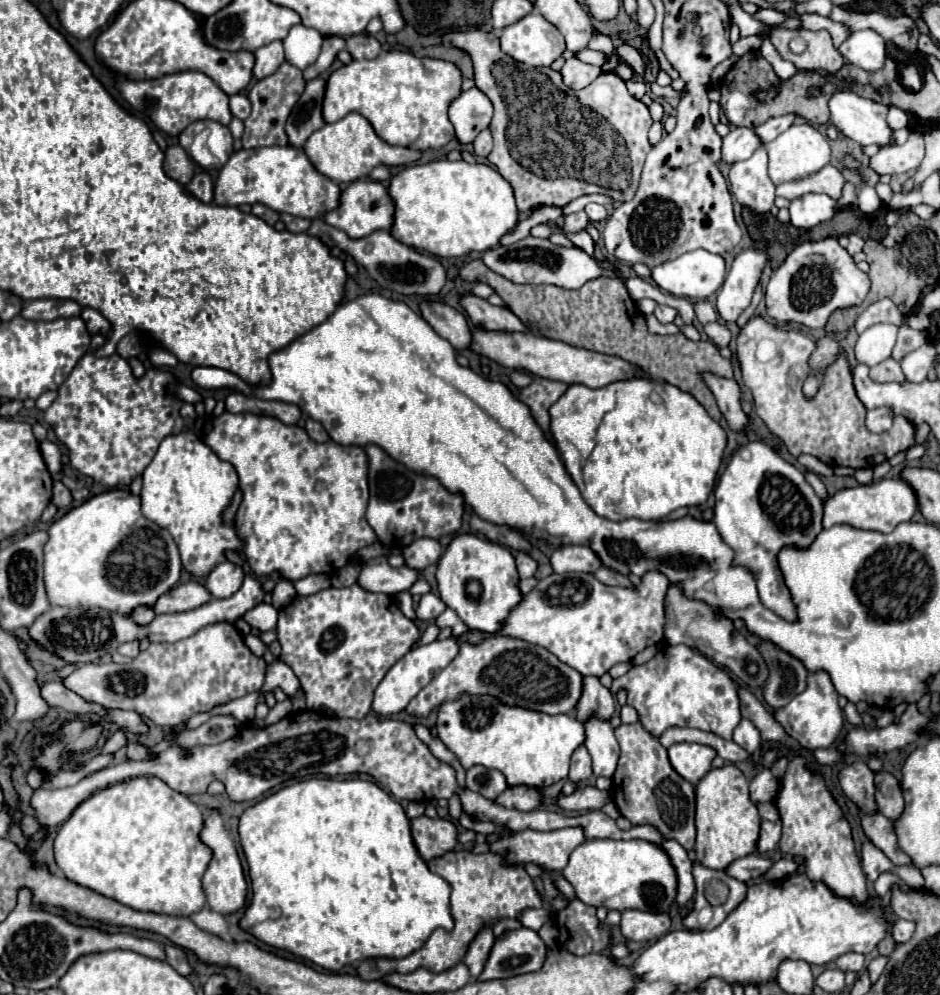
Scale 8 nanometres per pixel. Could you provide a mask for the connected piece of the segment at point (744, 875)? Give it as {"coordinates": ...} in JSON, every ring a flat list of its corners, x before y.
{"coordinates":[[753,853,753,855,749,855,749,857,741,857,741,859,733,861,733,863,725,869,725,873,727,873,729,877,733,877,733,879,747,881,747,879,753,879,753,877,761,875,763,871,767,871,769,865,771,865,775,859,779,859,779,853,775,853,773,857,761,857,761,855]]}

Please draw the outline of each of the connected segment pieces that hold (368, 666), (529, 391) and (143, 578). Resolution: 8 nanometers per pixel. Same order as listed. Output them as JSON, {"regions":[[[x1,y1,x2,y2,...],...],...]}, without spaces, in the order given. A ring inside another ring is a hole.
{"regions":[[[351,585,345,589,323,589,309,597,295,597,285,609,279,611,279,643,283,647,281,661,285,661,305,691,307,709,327,707,335,711,337,717,351,717,361,719,371,713,373,693,385,677,385,673,419,641,417,625,407,619,393,597,385,593,369,593,363,591,359,585]],[[533,377,533,383,519,391,519,399,525,405,529,405,535,421,545,431,545,435,551,443,553,443,553,437,549,433,549,413,547,413,547,409,563,395,565,389,567,389,567,383,549,381,545,377]],[[109,489,83,505,73,507,65,517,49,527,49,541,45,543,45,587,51,605,63,607,103,607,127,615,137,605,153,605,159,595,169,591,181,575,179,551,167,529,149,521,141,513,141,499,125,489]]]}

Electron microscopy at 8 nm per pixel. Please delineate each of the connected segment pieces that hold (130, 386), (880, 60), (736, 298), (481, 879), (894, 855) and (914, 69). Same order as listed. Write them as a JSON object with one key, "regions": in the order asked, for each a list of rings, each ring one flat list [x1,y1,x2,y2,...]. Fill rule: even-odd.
{"regions":[[[85,353,65,383,59,387,57,399,45,411,45,421,55,429,59,441,69,449,71,467,93,477,105,487,129,485,135,475,141,475,155,457,161,441,167,435,179,433,185,425,179,415,181,401,173,395,165,395,165,385,169,381,173,381,173,375,159,369,149,369,143,379,135,379,127,359,117,353,111,357,95,357,93,353]],[[873,29,855,31,851,33,839,47,839,53,845,57,845,61,865,69,865,71,877,71,885,63,885,39,875,33]],[[763,241,757,243,757,249,743,251,731,265,731,271,717,295,717,311,725,321,737,321,737,317,751,303,755,285,761,279,765,267]],[[449,851,441,857,435,857,427,863,429,869,437,875,441,875,451,885,451,915,455,921,455,927,451,931,447,929,435,929,433,935,425,941,425,945,411,955,403,959,389,959,389,957,377,957,377,959,365,959,359,963,357,973,367,979,381,979,387,973,411,973,413,969,425,967,435,973,451,969,457,965,467,951,467,945,477,935,477,931,483,925,493,925,501,917,515,919,523,909,527,907,541,907,541,899,533,887,531,877,523,867,507,867,503,865,501,857,493,853,481,853,475,855,471,851]],[[861,813,861,823,871,843,877,845,895,865,899,867,913,865,913,859,907,853,901,853,901,849,897,849,897,833,893,833,893,823,885,815,877,813,869,817]],[[899,63,899,77,909,91,917,91,923,85,923,71,917,63]]]}

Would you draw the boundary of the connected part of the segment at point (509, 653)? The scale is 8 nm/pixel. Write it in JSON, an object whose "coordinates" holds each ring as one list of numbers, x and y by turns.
{"coordinates":[[493,637,479,645,461,645,457,657,407,705,407,711,427,717,429,711,445,701,457,699,461,693,491,693,505,705,519,705,525,709,557,715,573,713,581,695,581,673,557,661,553,653,539,645,521,639]]}

